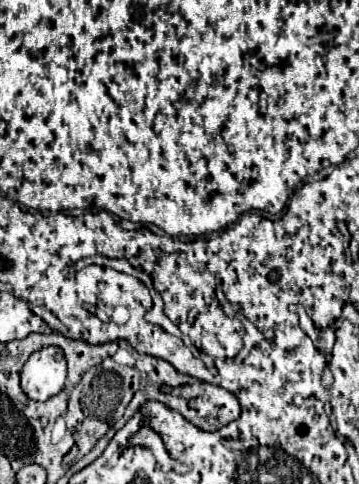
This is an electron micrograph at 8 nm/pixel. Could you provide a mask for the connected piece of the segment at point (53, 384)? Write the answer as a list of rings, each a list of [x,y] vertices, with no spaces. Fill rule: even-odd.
[[[44,347],[30,355],[22,369],[22,391],[34,401],[48,401],[66,383],[66,359],[58,347]]]

